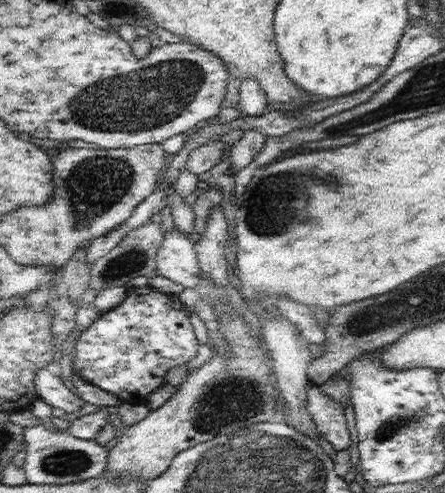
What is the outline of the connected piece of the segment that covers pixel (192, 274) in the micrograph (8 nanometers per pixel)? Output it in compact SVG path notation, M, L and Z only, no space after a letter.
M177 226L165 233L163 244L156 256L156 270L175 284L193 289L199 284L202 272L195 253L196 244Z

